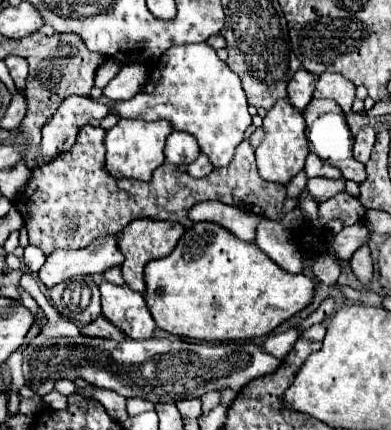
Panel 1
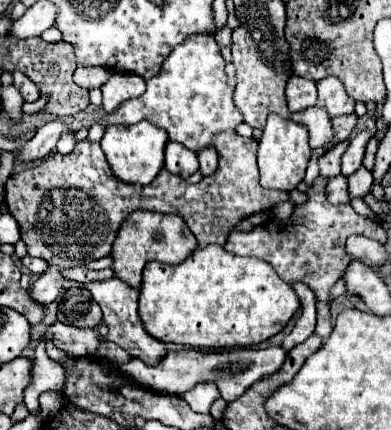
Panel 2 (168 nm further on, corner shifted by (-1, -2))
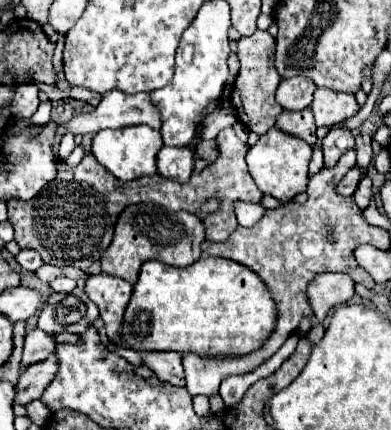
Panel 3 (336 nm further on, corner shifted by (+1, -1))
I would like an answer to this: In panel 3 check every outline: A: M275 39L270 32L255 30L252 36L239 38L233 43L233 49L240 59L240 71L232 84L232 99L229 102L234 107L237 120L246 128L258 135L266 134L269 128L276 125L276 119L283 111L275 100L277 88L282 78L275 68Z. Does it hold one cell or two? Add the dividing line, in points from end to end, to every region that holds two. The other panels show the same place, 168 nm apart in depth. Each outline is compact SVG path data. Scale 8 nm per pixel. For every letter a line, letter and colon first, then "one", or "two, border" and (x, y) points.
A: one

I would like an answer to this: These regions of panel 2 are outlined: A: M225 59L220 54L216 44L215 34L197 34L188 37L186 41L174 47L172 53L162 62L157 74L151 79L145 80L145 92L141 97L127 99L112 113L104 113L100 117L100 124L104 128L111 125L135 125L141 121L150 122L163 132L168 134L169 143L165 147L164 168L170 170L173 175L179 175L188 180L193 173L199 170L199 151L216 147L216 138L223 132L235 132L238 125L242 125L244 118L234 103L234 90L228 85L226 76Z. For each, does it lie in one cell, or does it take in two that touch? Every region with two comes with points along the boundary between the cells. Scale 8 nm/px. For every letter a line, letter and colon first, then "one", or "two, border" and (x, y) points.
A: two, border (169, 141), (180, 142), (196, 153)

